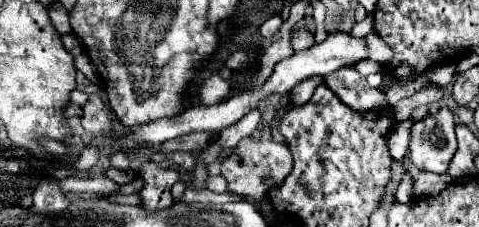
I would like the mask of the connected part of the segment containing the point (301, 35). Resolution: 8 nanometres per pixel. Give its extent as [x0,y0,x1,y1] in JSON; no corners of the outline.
[291,25,315,51]

